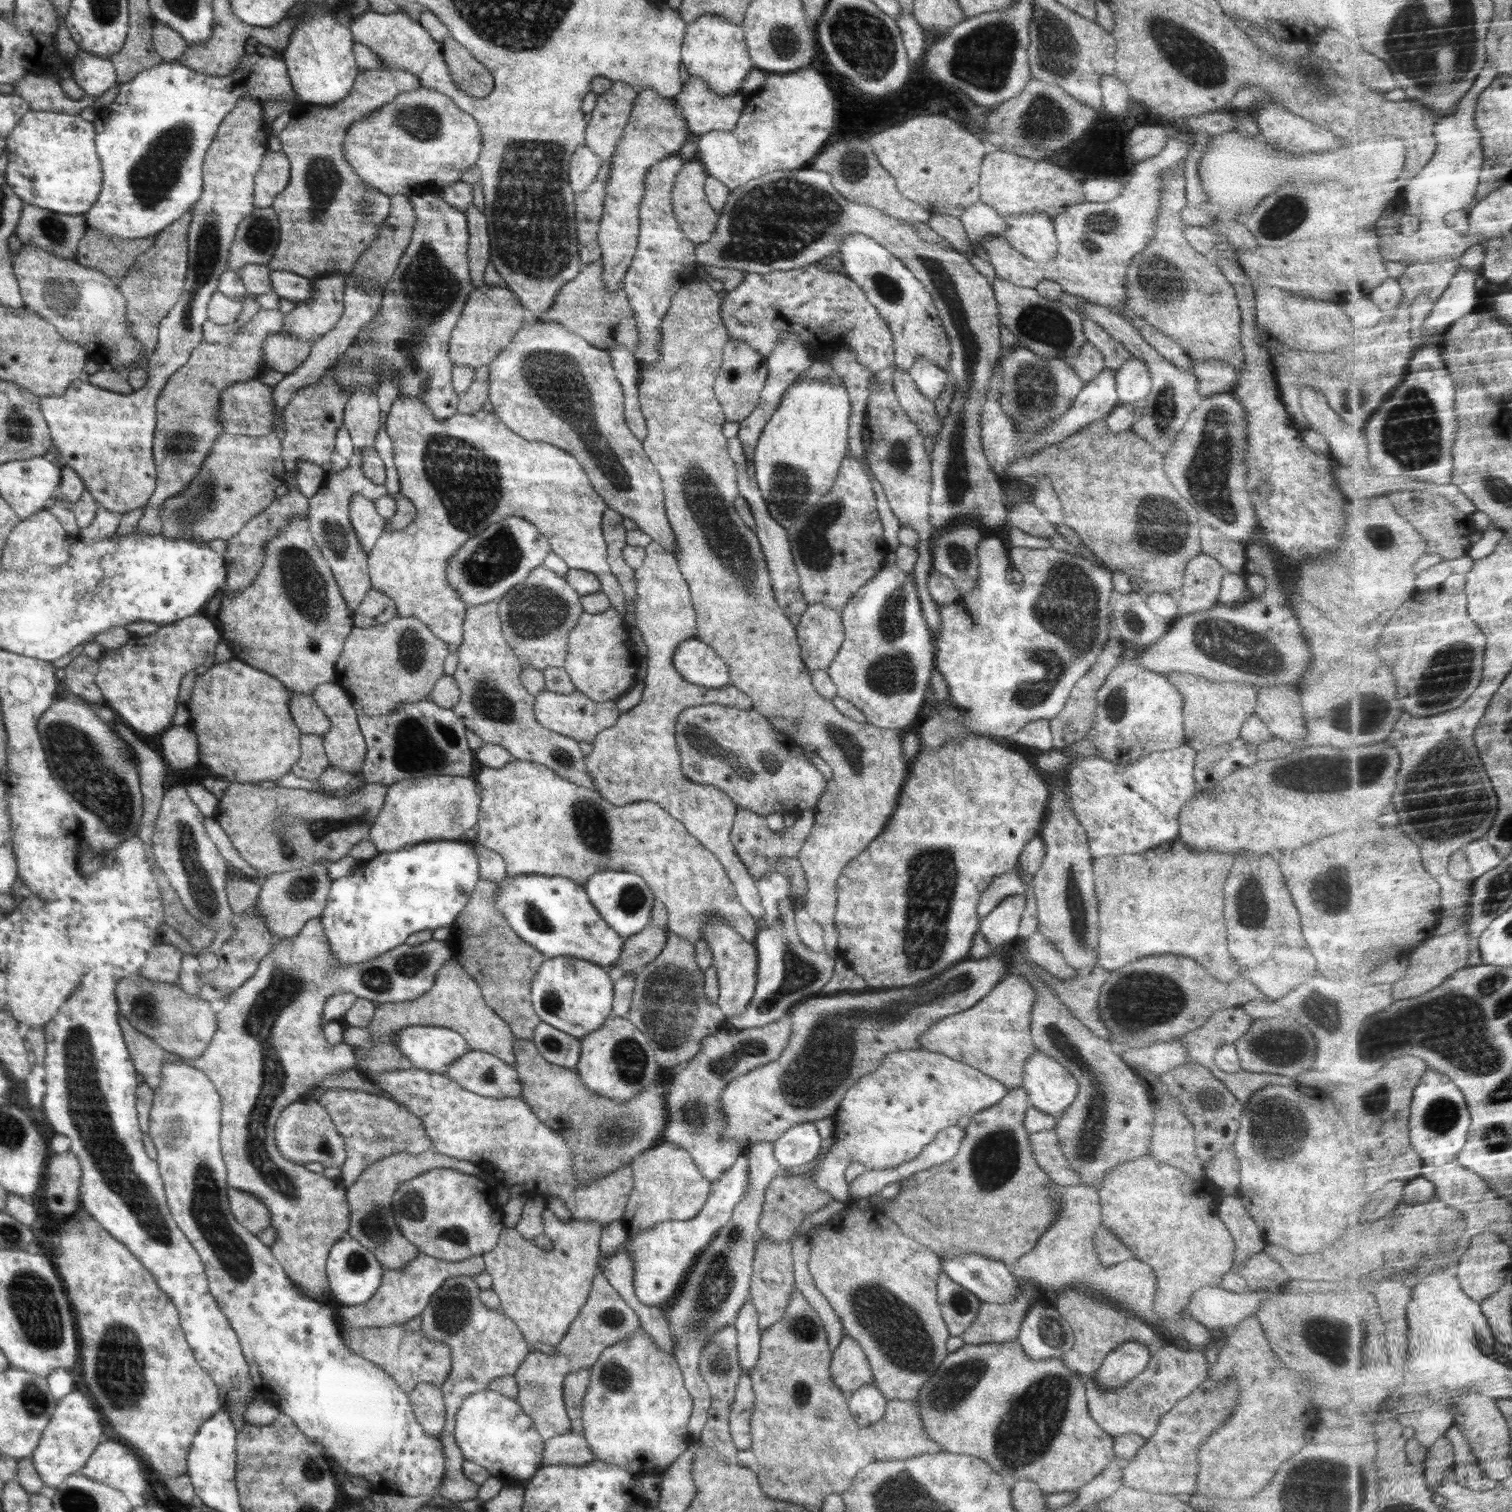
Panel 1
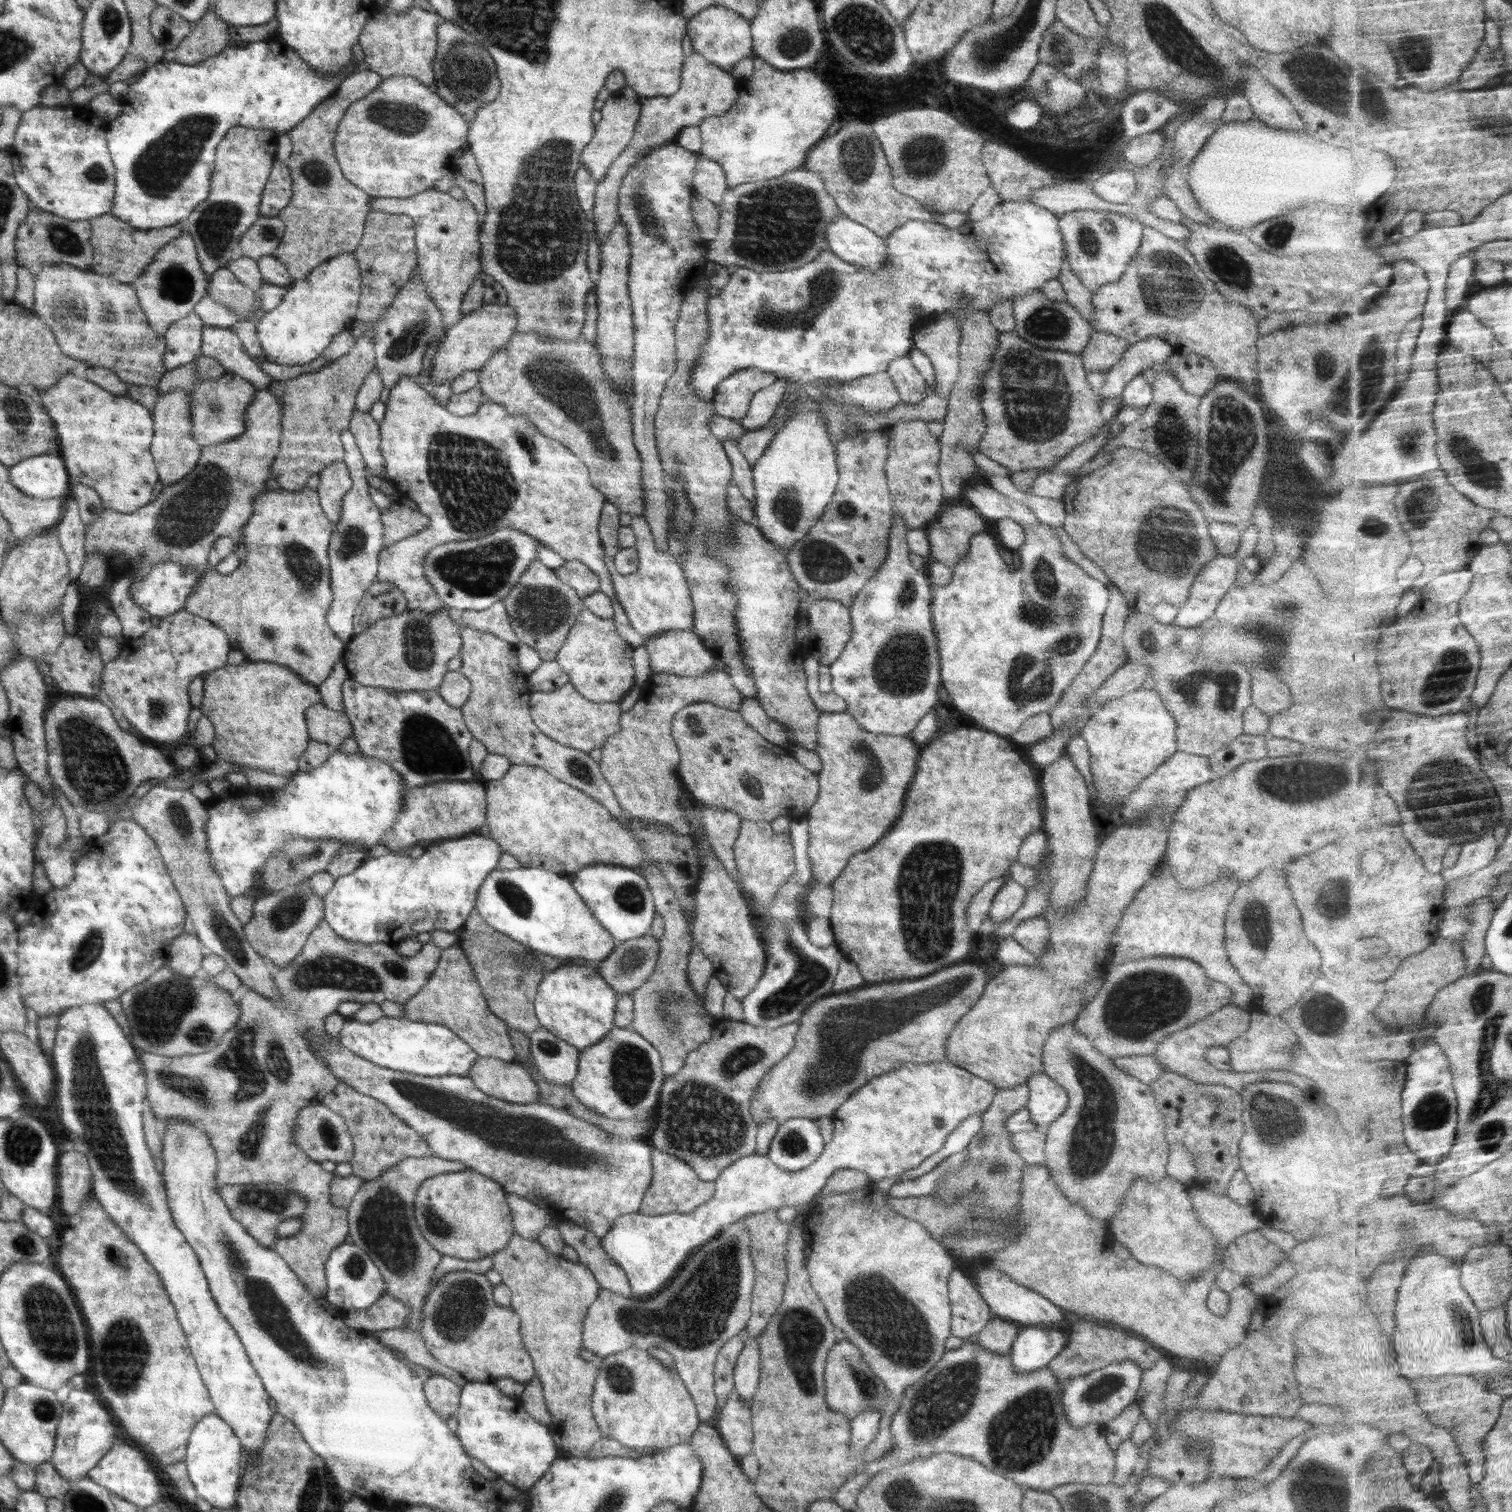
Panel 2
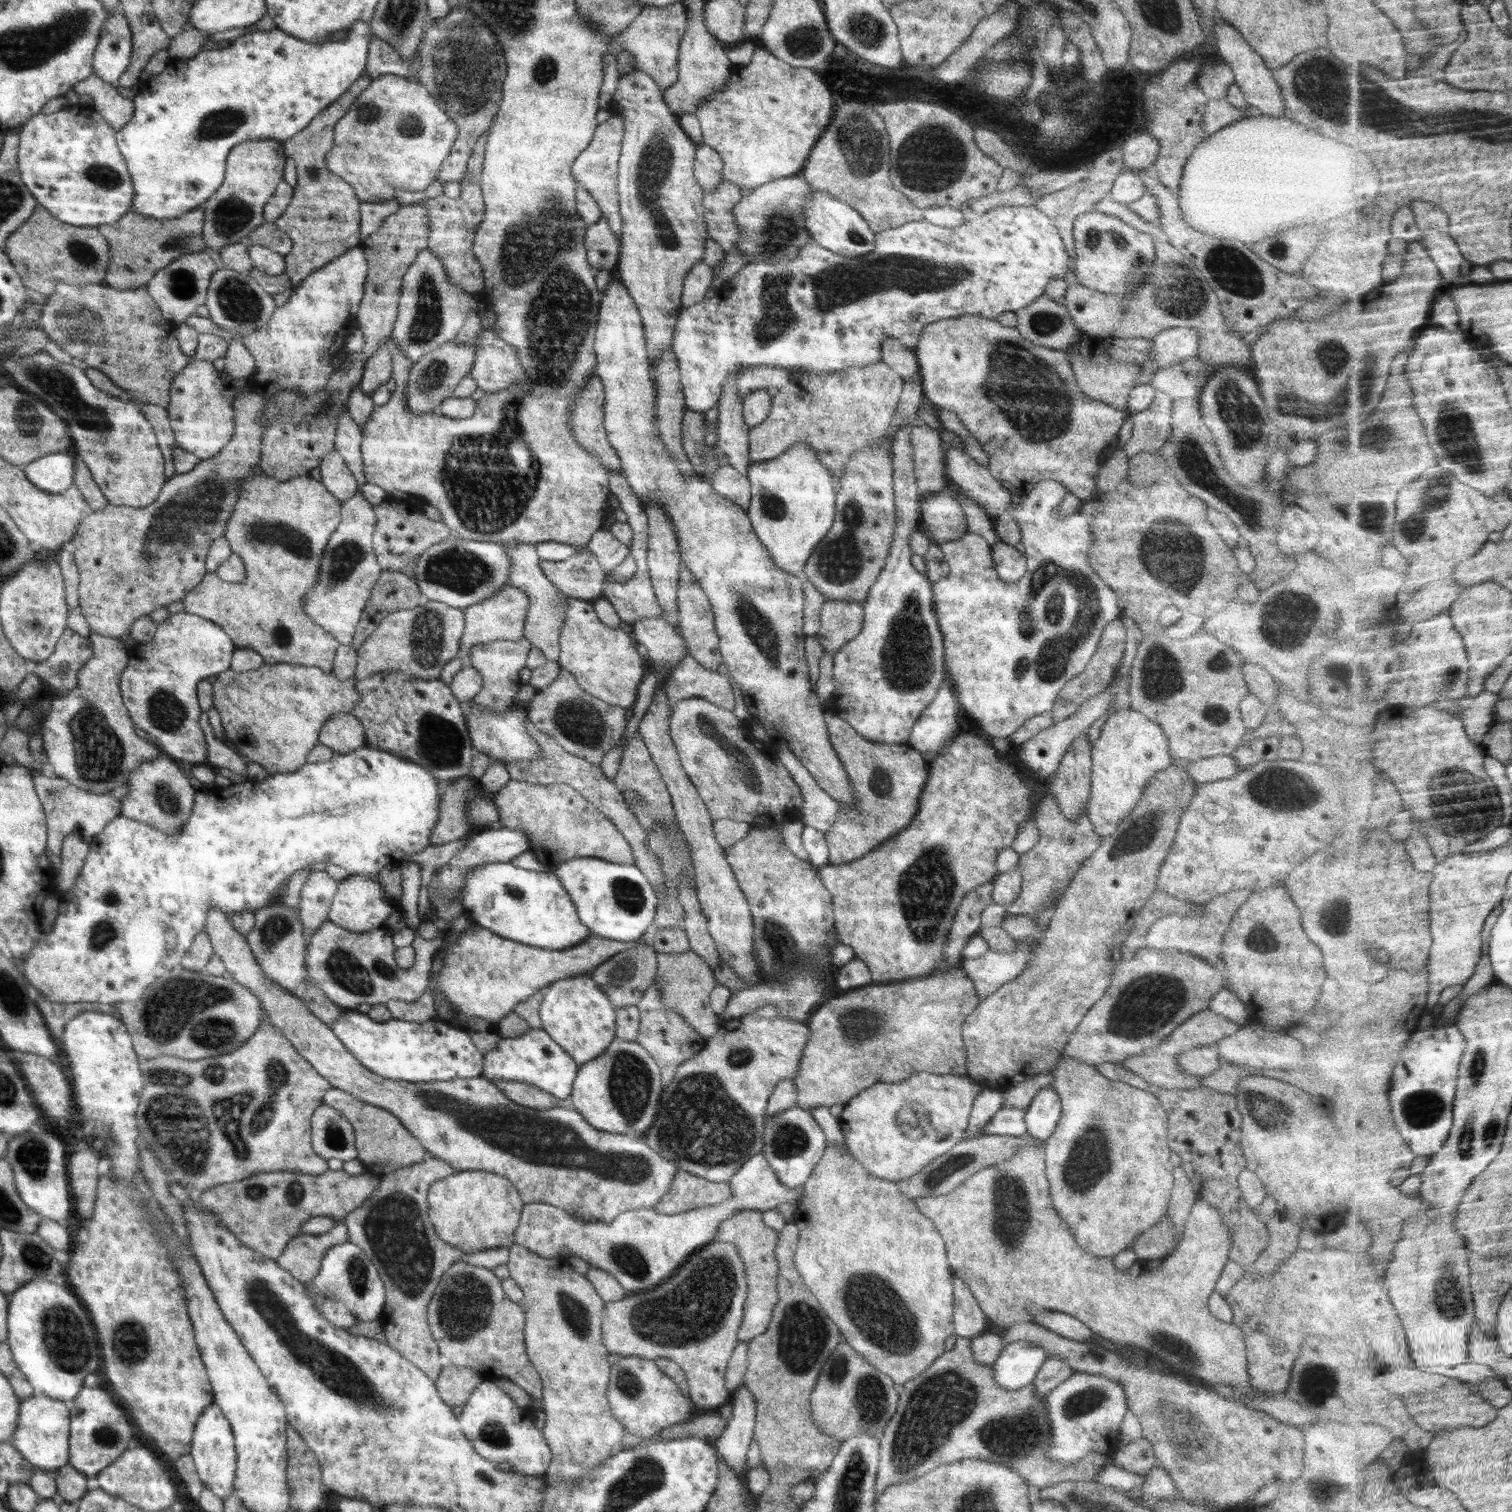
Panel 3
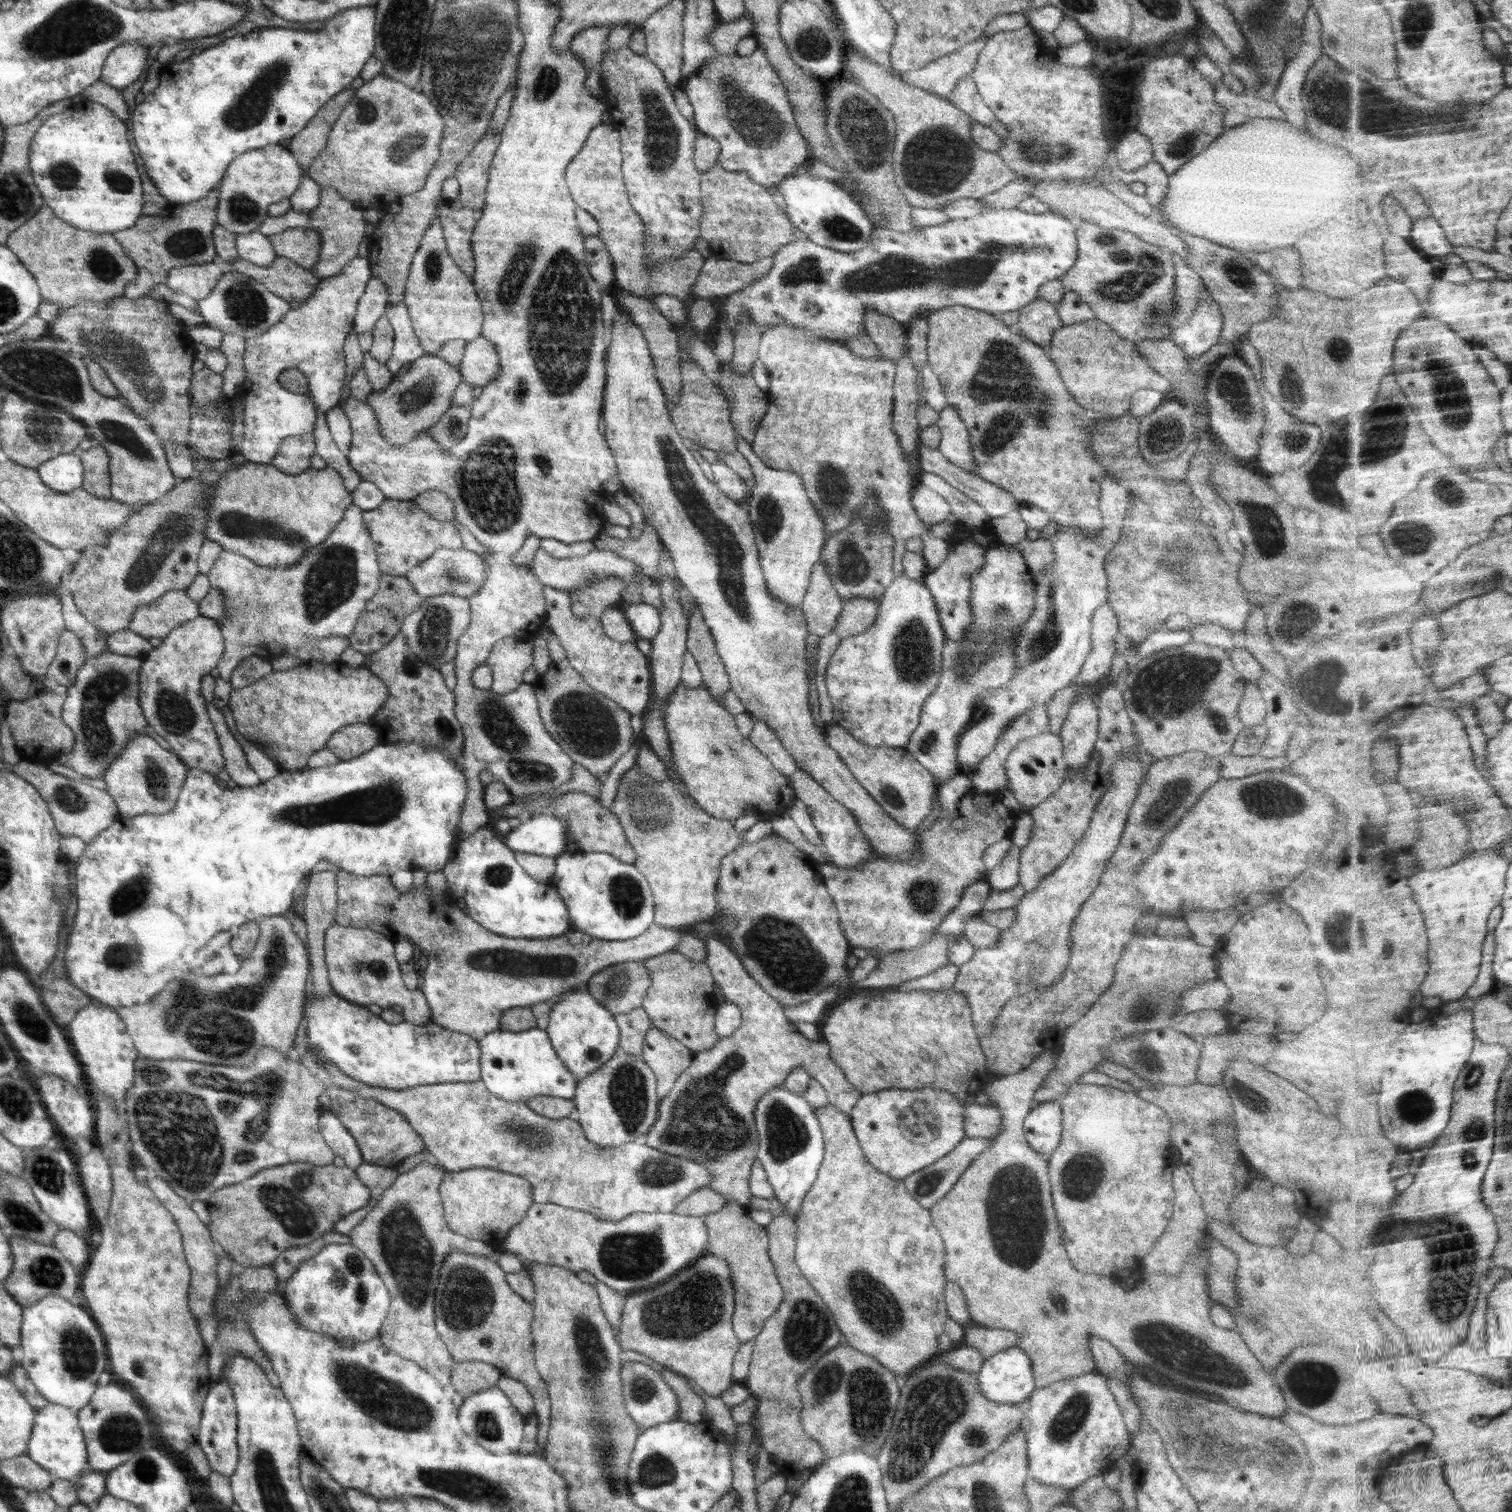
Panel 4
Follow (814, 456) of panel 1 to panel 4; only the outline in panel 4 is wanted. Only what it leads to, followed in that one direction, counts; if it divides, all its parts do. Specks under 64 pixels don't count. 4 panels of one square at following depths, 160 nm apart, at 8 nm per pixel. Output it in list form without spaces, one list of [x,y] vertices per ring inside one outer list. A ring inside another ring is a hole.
[[[736,434],[735,441],[737,451],[746,457],[753,470],[754,491],[746,509],[752,521],[760,566],[768,590],[781,602],[802,607],[812,569],[821,558],[826,542],[823,520],[810,502],[798,474],[770,468],[758,458],[746,439]]]

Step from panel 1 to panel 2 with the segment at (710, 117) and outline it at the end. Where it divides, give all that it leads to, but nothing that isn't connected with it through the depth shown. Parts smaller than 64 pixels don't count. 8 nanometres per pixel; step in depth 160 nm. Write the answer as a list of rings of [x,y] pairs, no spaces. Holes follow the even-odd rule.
[[[693,50],[692,54],[684,59],[681,70],[681,85],[676,94],[642,99],[641,113],[632,140],[609,166],[603,180],[596,185],[595,203],[589,217],[590,221],[595,224],[595,232],[597,232],[597,239],[601,247],[619,220],[617,210],[620,185],[624,176],[628,174],[628,171],[631,171],[633,164],[647,155],[650,149],[674,141],[682,128],[687,126],[699,127],[700,123],[709,116],[727,113],[738,98],[738,87],[738,80],[732,77],[729,72],[709,63],[709,60]]]

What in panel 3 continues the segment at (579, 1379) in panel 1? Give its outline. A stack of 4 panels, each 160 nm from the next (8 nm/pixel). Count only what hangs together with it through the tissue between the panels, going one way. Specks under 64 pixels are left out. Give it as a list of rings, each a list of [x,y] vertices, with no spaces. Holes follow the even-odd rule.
[[[514,1242],[506,1265],[516,1284],[524,1293],[522,1312],[525,1316],[524,1340],[528,1358],[543,1382],[542,1398],[546,1422],[542,1434],[552,1451],[552,1458],[543,1478],[548,1481],[573,1482],[599,1466],[609,1456],[622,1451],[620,1441],[627,1430],[613,1417],[606,1396],[610,1381],[609,1351],[602,1344],[604,1301],[593,1284],[575,1272],[567,1258],[544,1258]]]

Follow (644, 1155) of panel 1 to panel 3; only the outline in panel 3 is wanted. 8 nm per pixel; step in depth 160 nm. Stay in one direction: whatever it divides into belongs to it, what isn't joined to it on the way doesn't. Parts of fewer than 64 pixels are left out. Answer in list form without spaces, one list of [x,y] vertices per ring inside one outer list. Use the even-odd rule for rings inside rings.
[[[679,1168],[671,1187],[654,1210],[664,1214],[687,1212],[702,1206],[720,1204],[729,1196],[731,1188],[728,1183],[712,1182]]]

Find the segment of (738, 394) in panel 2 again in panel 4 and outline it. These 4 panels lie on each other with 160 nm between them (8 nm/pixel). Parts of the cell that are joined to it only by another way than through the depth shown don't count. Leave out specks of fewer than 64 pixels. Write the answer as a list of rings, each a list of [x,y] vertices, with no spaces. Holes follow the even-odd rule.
[[[780,323],[768,327],[761,334],[757,357],[770,375],[768,409],[750,442],[753,451],[770,468],[795,472],[804,483],[804,489],[824,523],[825,538],[830,538],[837,530],[851,524],[853,514],[867,496],[877,496],[877,502],[885,514],[887,530],[894,537],[893,573],[905,575],[902,564],[907,551],[905,542],[911,537],[930,533],[936,538],[951,542],[960,528],[960,523],[952,516],[936,526],[926,524],[914,510],[911,503],[911,464],[907,461],[899,438],[892,424],[894,410],[894,384],[896,365],[888,359],[864,359],[850,353],[838,343],[814,336],[798,327]]]

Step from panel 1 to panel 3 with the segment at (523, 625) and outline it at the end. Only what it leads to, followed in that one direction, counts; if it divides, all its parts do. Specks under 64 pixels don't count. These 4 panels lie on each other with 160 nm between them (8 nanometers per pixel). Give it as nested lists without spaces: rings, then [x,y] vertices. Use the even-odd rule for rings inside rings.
[[[511,543],[505,548],[511,562],[510,580],[516,588],[524,591],[529,598],[529,607],[524,622],[524,637],[534,647],[539,648],[548,661],[558,662],[560,629],[564,628],[565,612],[569,603],[566,596],[547,576],[540,566],[541,558],[535,549],[536,544]]]

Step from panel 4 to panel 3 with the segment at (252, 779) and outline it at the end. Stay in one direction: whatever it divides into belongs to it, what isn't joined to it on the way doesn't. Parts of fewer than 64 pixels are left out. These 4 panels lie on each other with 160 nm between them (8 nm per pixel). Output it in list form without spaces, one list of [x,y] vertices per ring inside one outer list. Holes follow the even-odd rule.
[[[201,711],[199,725],[204,733],[204,741],[206,741],[206,749],[208,750],[207,761],[218,766],[219,768],[228,768],[240,776],[247,777],[247,763],[233,751],[226,743],[223,743],[212,730],[208,713]]]

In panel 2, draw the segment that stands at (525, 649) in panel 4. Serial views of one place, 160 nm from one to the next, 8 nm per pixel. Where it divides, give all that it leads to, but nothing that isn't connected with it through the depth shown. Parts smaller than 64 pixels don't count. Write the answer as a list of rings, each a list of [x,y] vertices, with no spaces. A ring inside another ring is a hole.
[[[461,624],[459,629],[463,642],[459,652],[462,661],[460,671],[471,682],[470,696],[460,710],[473,738],[479,740],[490,754],[505,756],[511,764],[542,767],[558,780],[579,788],[603,804],[624,825],[628,815],[620,808],[612,787],[600,770],[599,762],[586,752],[552,740],[534,724],[529,707],[532,688],[527,682],[527,675],[519,667],[516,646],[490,632]],[[646,864],[642,875],[649,884],[655,911],[663,918],[665,931],[658,940],[660,956],[654,973],[631,994],[632,1029],[659,1052],[663,1073],[672,1076],[684,1066],[687,1054],[711,1037],[718,1018],[709,1014],[702,1003],[698,1003],[699,998],[689,983],[688,958],[695,942],[674,890],[668,888],[664,873],[656,864]]]

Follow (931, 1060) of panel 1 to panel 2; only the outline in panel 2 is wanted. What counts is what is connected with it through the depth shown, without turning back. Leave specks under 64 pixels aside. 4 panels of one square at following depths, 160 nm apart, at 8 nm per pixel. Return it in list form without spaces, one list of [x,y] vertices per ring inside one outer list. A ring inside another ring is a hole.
[[[948,1060],[918,1064],[904,1062],[894,1069],[887,1069],[880,1076],[869,1079],[860,1089],[855,1090],[847,1100],[836,1109],[834,1134],[832,1141],[825,1145],[822,1154],[808,1168],[798,1172],[790,1172],[778,1168],[767,1155],[758,1153],[742,1156],[725,1168],[714,1180],[716,1190],[714,1196],[691,1213],[664,1213],[647,1215],[638,1211],[622,1215],[614,1220],[606,1235],[601,1237],[601,1245],[608,1256],[626,1273],[635,1295],[646,1298],[665,1288],[670,1280],[679,1272],[689,1257],[703,1244],[715,1239],[722,1230],[752,1214],[765,1210],[778,1210],[785,1206],[795,1206],[797,1214],[804,1216],[805,1204],[821,1192],[835,1170],[851,1168],[865,1172],[868,1178],[884,1180],[898,1176],[922,1164],[926,1157],[932,1156],[946,1142],[947,1136],[967,1116],[983,1113],[993,1102],[997,1088],[987,1080],[952,1064]]]

